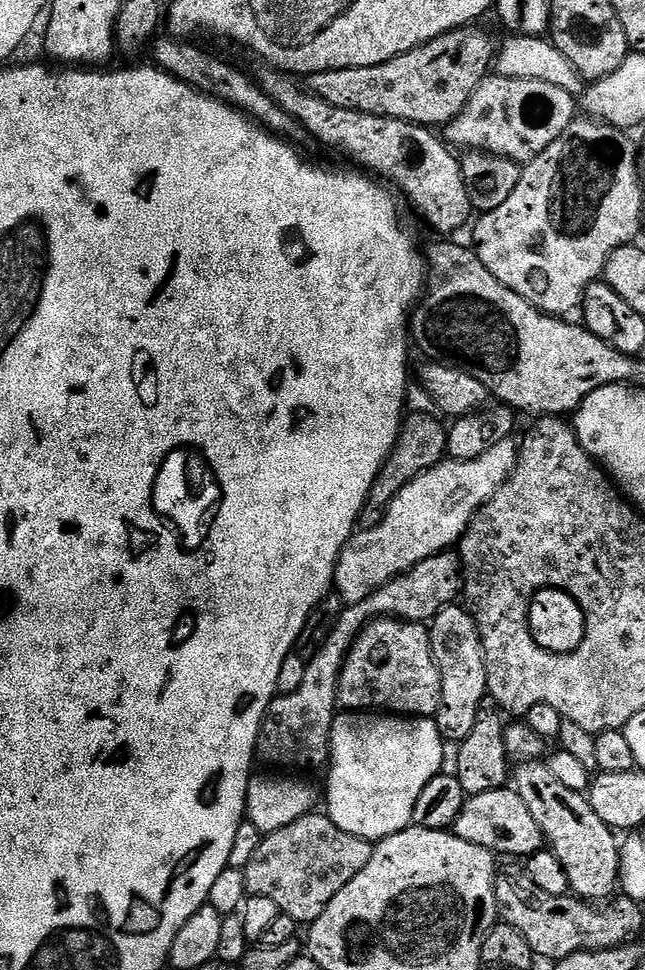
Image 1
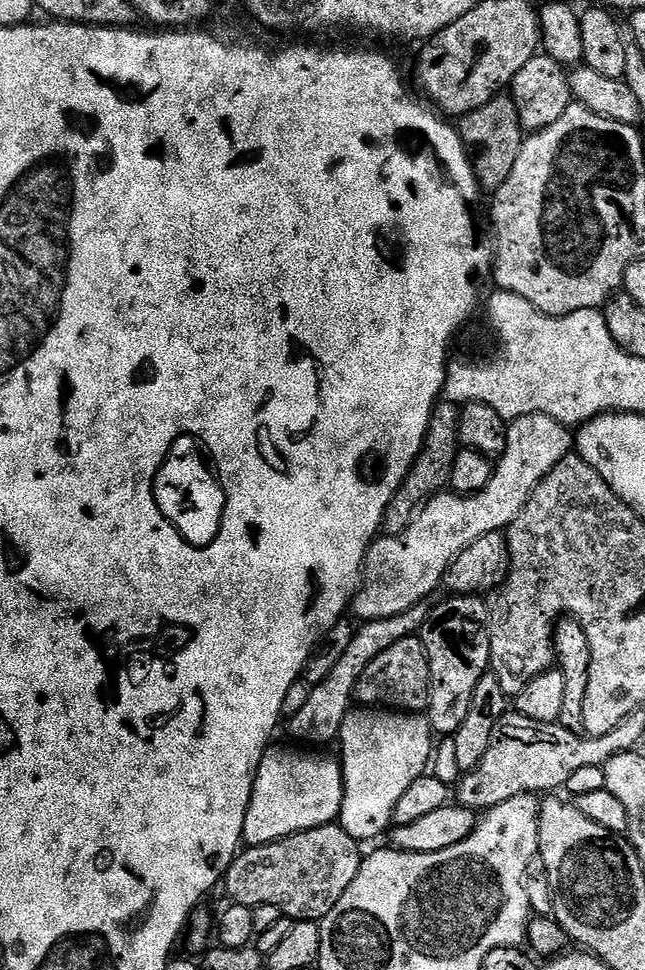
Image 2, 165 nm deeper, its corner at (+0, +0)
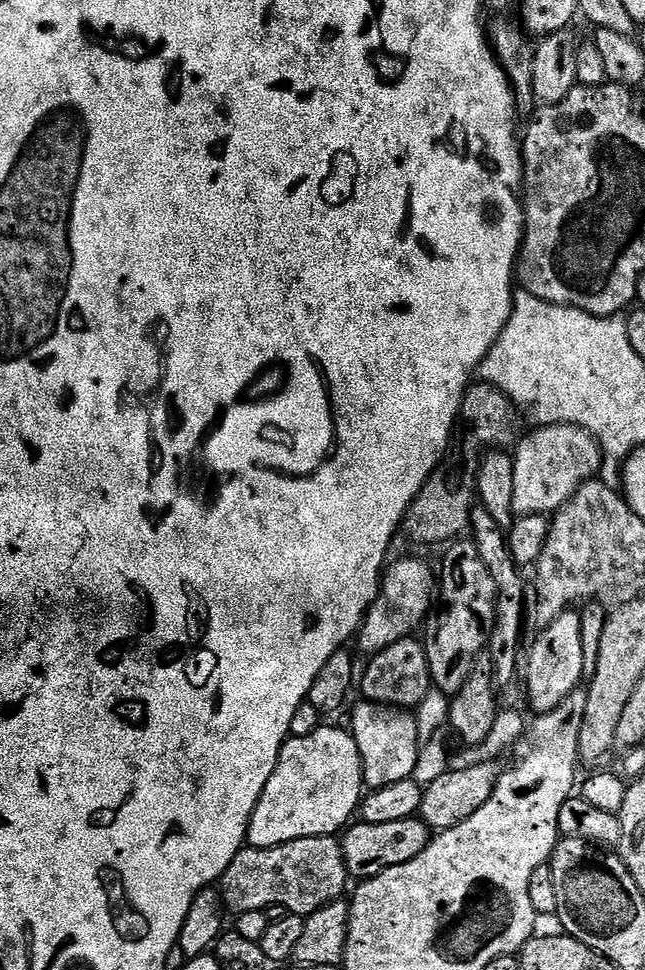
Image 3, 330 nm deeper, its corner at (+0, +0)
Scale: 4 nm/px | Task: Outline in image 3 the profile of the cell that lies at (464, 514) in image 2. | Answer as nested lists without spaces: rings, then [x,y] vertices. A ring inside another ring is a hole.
[[[546,424],[532,430],[514,448],[513,513],[521,516],[554,514],[579,490],[581,484],[601,471],[600,445],[595,436],[573,424]]]

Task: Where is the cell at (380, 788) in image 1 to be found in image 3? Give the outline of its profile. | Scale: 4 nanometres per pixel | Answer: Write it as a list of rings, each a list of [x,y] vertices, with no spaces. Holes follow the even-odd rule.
[[[360,702],[352,712],[350,731],[358,742],[364,782],[369,789],[390,786],[411,777],[420,753],[418,722],[411,711],[371,702]]]

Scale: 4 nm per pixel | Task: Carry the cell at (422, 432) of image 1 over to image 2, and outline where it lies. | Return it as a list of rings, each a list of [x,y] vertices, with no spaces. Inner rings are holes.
[[[447,402],[437,403],[432,411],[428,433],[424,439],[422,450],[402,486],[394,494],[390,506],[384,515],[382,525],[383,535],[397,536],[407,530],[412,524],[416,513],[428,503],[434,496],[439,496],[451,485],[452,471],[454,470],[454,458],[460,453],[460,408]]]

